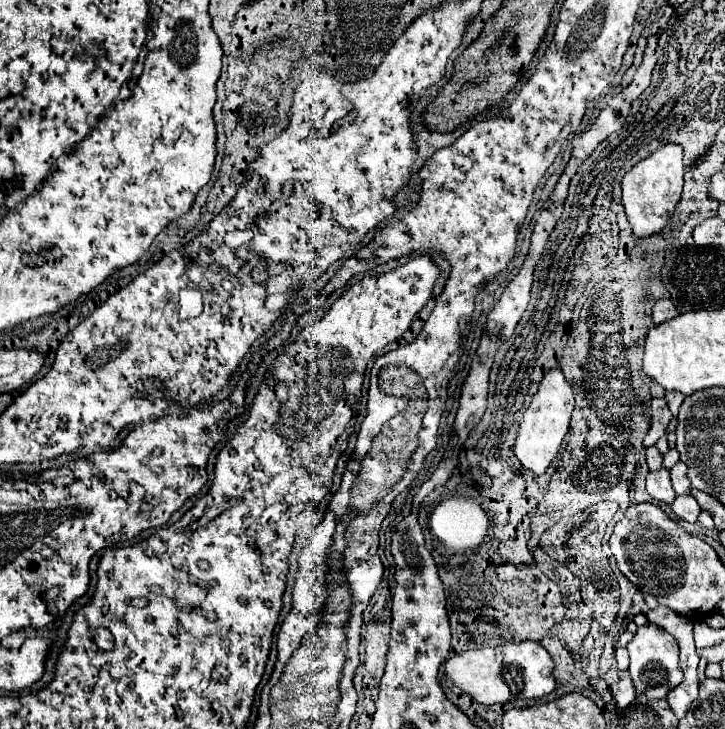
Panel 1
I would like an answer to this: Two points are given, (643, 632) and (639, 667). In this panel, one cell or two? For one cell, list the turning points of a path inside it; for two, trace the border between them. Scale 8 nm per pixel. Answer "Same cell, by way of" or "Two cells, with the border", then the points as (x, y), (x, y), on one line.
Same cell, by way of (644, 650)

